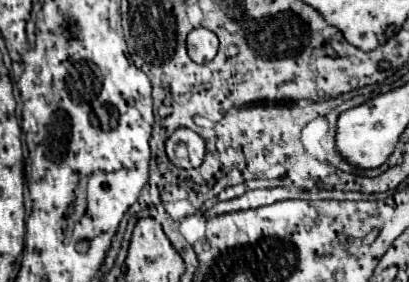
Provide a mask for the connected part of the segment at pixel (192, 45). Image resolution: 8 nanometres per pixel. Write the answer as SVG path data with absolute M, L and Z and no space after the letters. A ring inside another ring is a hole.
M205 27L193 29L187 37L187 51L195 63L209 63L217 55L217 35Z

